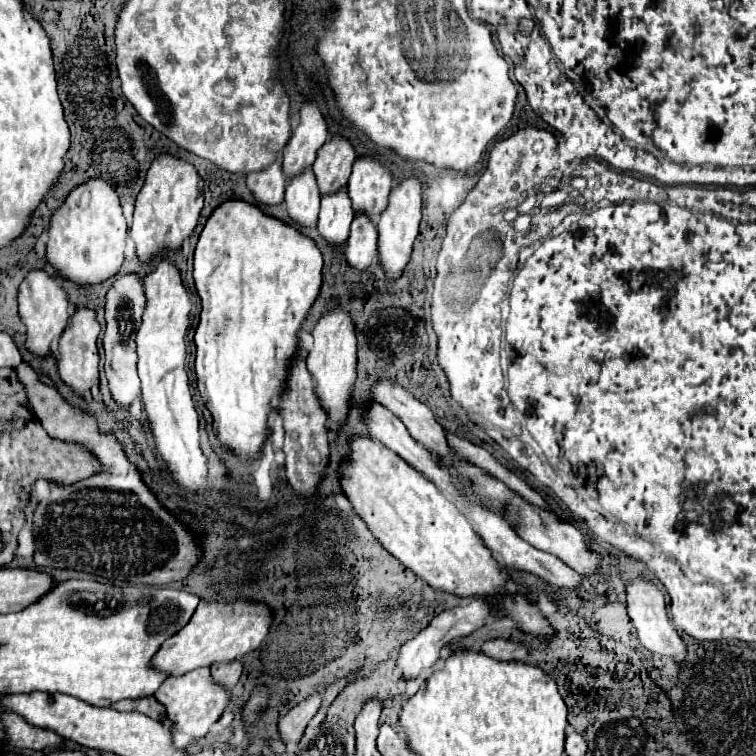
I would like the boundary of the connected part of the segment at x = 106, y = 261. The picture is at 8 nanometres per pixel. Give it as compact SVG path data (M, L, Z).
M97 176L75 186L65 202L53 212L49 222L47 258L69 280L93 288L95 284L113 278L123 264L127 222L121 214L117 192L111 184Z

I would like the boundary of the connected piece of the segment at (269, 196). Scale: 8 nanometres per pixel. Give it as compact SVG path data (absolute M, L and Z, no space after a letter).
M281 156L279 160L275 160L275 164L271 164L271 168L263 168L263 172L251 172L251 176L247 176L249 190L259 202L267 206L275 206L283 202L285 184L287 184L287 176L281 170Z

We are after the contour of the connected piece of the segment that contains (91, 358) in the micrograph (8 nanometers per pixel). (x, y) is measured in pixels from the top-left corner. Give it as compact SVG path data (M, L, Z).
M77 308L75 314L71 316L71 322L63 330L63 336L59 338L59 374L65 384L69 384L77 394L87 396L89 390L93 388L95 380L99 378L97 366L99 366L99 352L97 352L97 336L101 332L101 324L95 316L93 310L89 308Z

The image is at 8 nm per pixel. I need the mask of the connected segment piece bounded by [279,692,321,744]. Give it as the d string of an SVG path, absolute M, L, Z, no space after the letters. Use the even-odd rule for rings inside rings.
M311 692L305 700L301 700L297 706L293 706L281 720L279 720L279 732L285 744L297 744L299 734L303 734L305 726L311 722L311 718L317 714L321 706L321 692Z

